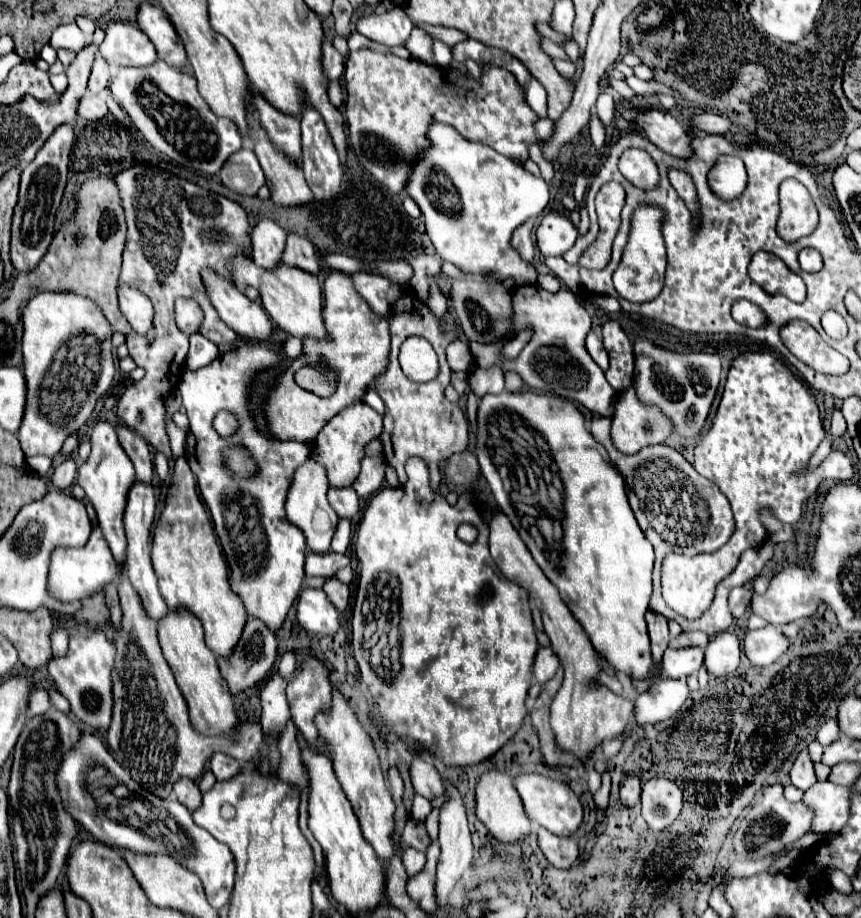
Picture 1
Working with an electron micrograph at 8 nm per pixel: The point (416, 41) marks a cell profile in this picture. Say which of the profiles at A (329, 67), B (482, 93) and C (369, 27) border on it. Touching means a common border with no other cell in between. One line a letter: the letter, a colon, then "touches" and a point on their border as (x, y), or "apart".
A: apart
B: touches (424, 62)
C: touches (409, 34)

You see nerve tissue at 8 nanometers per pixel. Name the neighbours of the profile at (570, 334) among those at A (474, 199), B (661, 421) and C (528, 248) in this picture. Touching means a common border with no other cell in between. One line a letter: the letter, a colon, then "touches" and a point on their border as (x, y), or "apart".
A: touches (526, 284)
B: touches (615, 405)
C: apart

